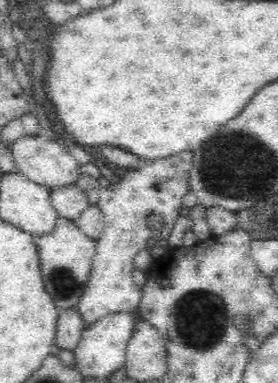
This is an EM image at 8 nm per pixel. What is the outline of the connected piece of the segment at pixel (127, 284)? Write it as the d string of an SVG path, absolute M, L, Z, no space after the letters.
M182 151L182 153L170 157L167 161L158 161L154 164L147 163L147 166L142 169L136 168L136 171L128 173L126 177L122 177L122 180L119 180L119 183L114 185L114 187L103 184L103 193L96 207L103 215L105 229L102 237L96 240L92 265L90 266L86 281L83 283L84 291L75 306L76 312L79 315L79 321L81 321L79 323L80 331L85 331L90 325L108 313L124 309L138 309L140 301L139 289L131 276L134 270L133 259L136 253L146 248L149 239L152 238L156 241L166 239L171 234L176 219L181 214L184 196L191 192L189 172L192 157L192 152Z

